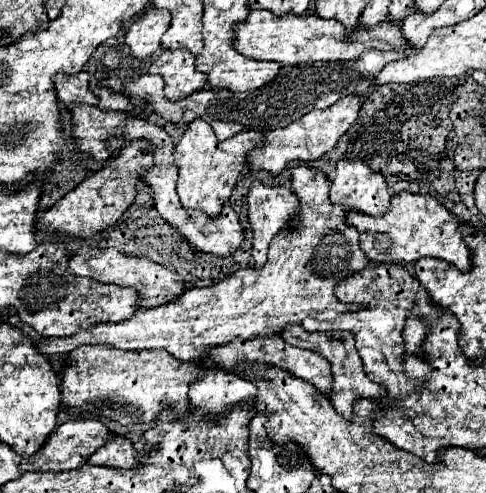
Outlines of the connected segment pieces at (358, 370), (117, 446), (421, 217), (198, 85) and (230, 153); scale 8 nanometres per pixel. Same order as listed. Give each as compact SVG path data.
M286 326L280 334L288 344L292 346L300 346L300 348L308 348L318 352L320 356L324 356L330 366L332 366L332 376L334 376L334 384L332 384L332 392L330 392L330 400L332 406L336 408L338 414L342 414L346 420L352 418L354 414L354 402L360 398L368 398L368 400L388 400L388 392L386 386L378 386L378 382L372 382L364 368L362 368L362 360L356 352L354 346L354 336L352 332L344 332L344 330L330 330L330 332L306 332L302 326Z
M110 436L108 442L88 458L88 462L114 468L140 468L140 462L136 460L136 448L124 436Z
M400 192L392 198L388 212L382 218L374 218L360 212L348 212L348 224L358 228L360 246L374 264L416 264L416 260L432 256L454 264L458 270L468 272L470 248L460 236L460 220L442 206L434 196Z
M164 50L148 68L150 74L160 74L166 82L166 98L182 100L206 86L206 74L194 68L194 56L186 50Z
M194 120L180 142L176 144L174 162L178 168L178 196L184 208L202 210L206 216L214 218L222 212L226 200L232 194L232 188L244 170L246 152L262 142L262 132L240 132L224 142L218 142L210 124L204 120Z

